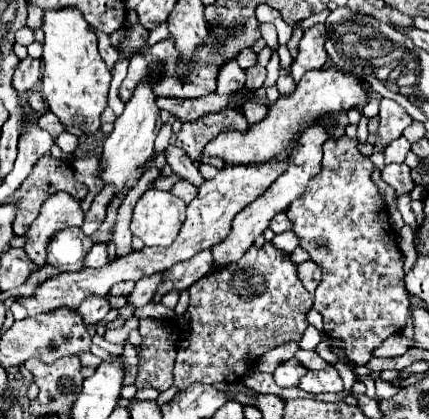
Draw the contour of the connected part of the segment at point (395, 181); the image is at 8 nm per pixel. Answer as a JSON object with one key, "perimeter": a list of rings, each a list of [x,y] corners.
{"perimeter":[[[403,163],[403,165],[385,165],[385,169],[381,171],[383,181],[389,183],[391,187],[395,187],[397,195],[409,193],[413,189],[413,179],[411,179],[411,169]]]}

